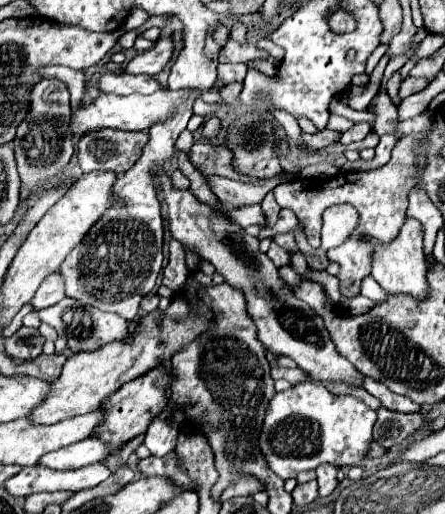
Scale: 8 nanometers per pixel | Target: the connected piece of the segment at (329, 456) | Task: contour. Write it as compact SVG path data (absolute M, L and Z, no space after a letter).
M299 383L271 399L259 447L271 471L283 479L297 477L299 471L315 469L321 463L359 465L367 453L375 419L375 411L355 397L333 395L319 383Z

